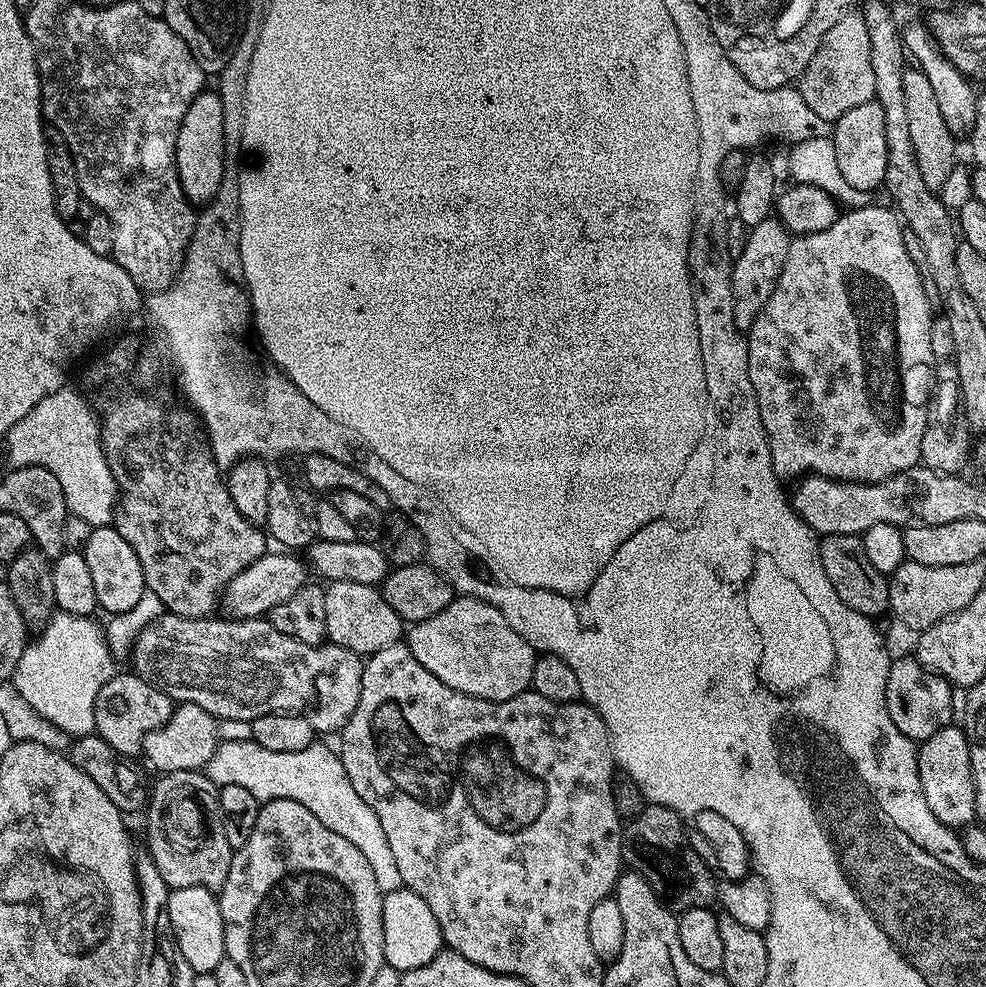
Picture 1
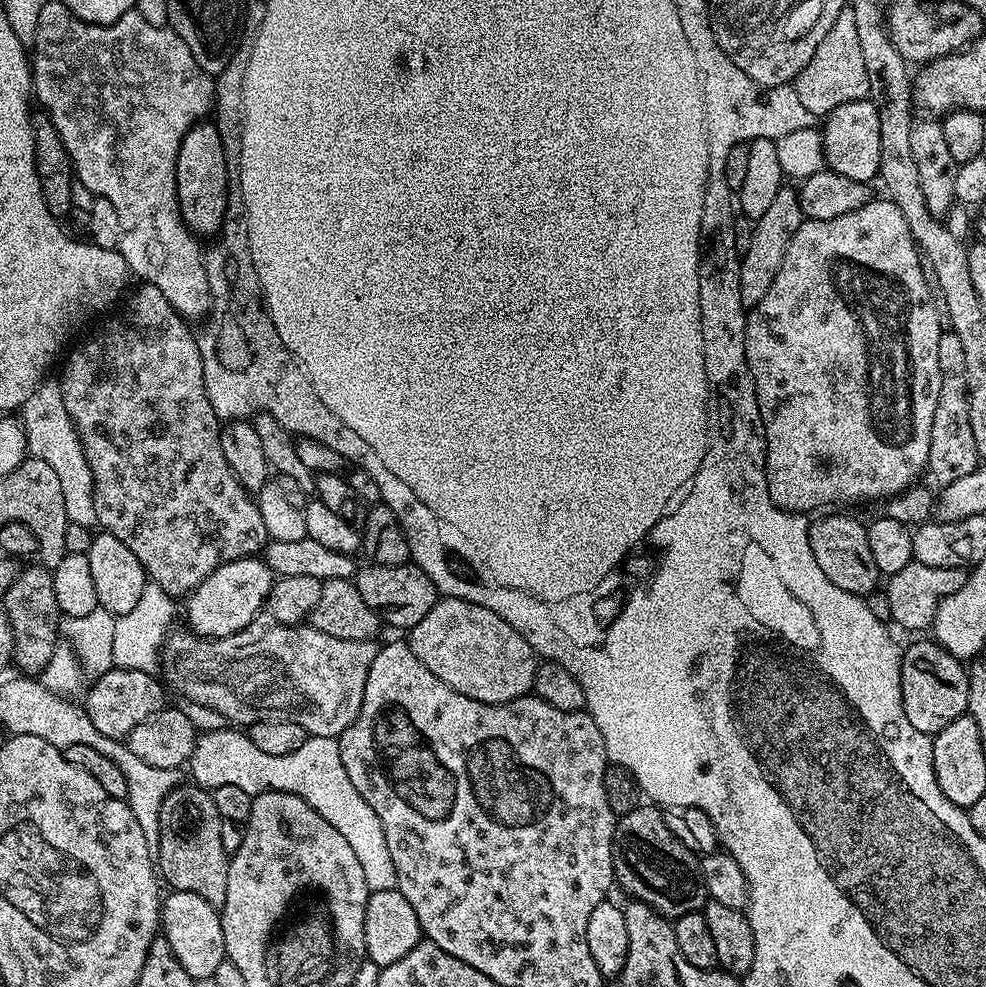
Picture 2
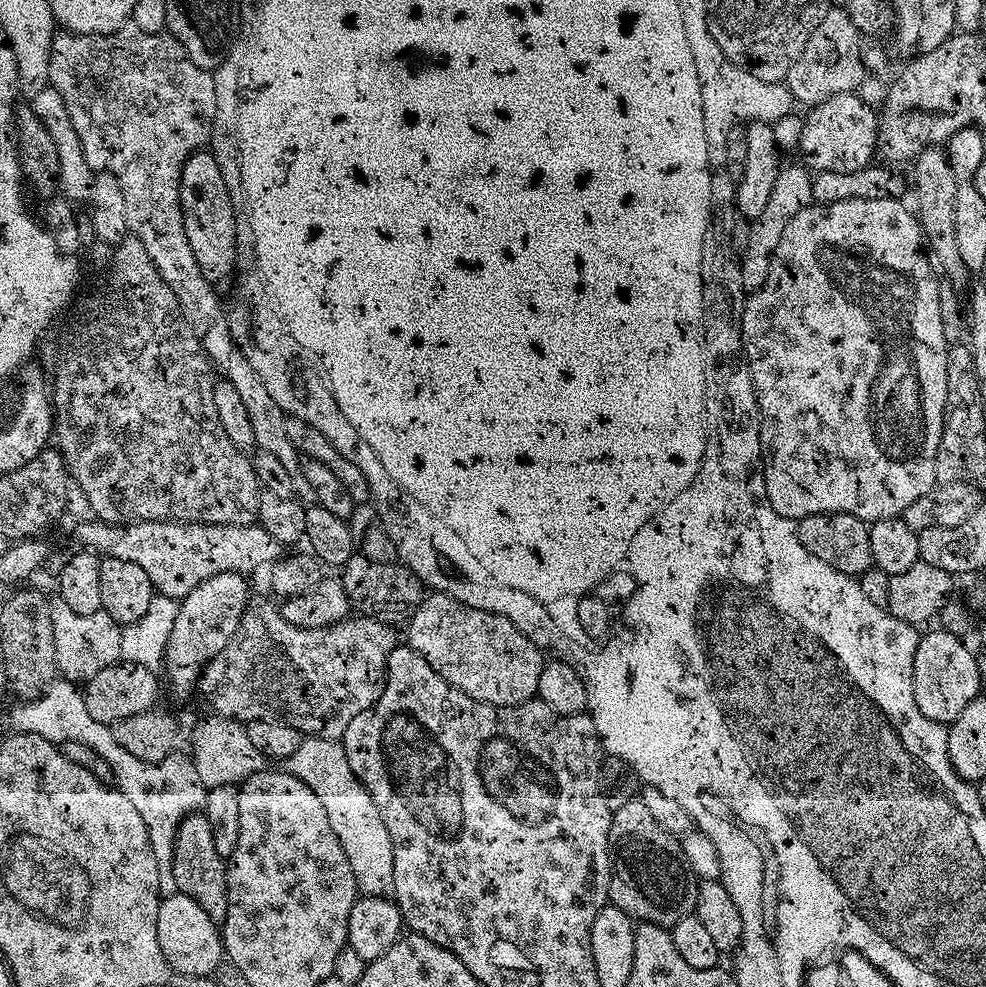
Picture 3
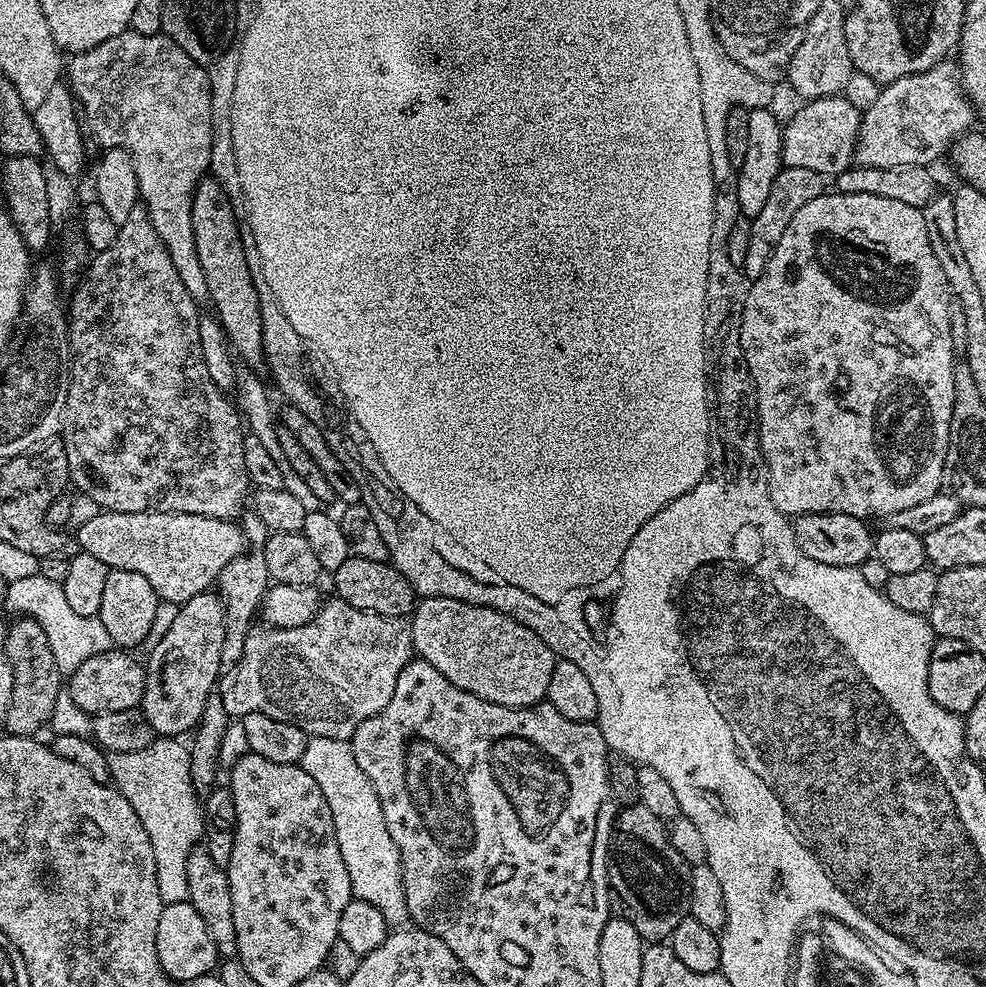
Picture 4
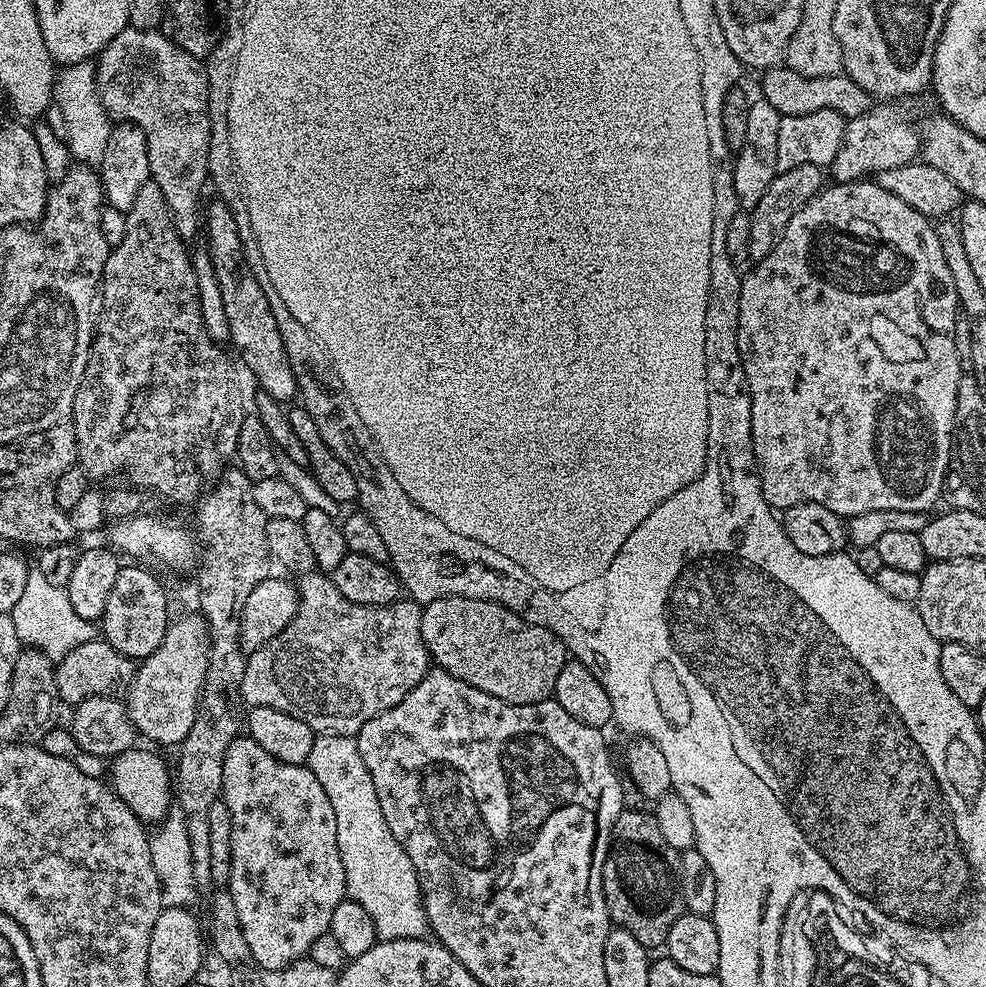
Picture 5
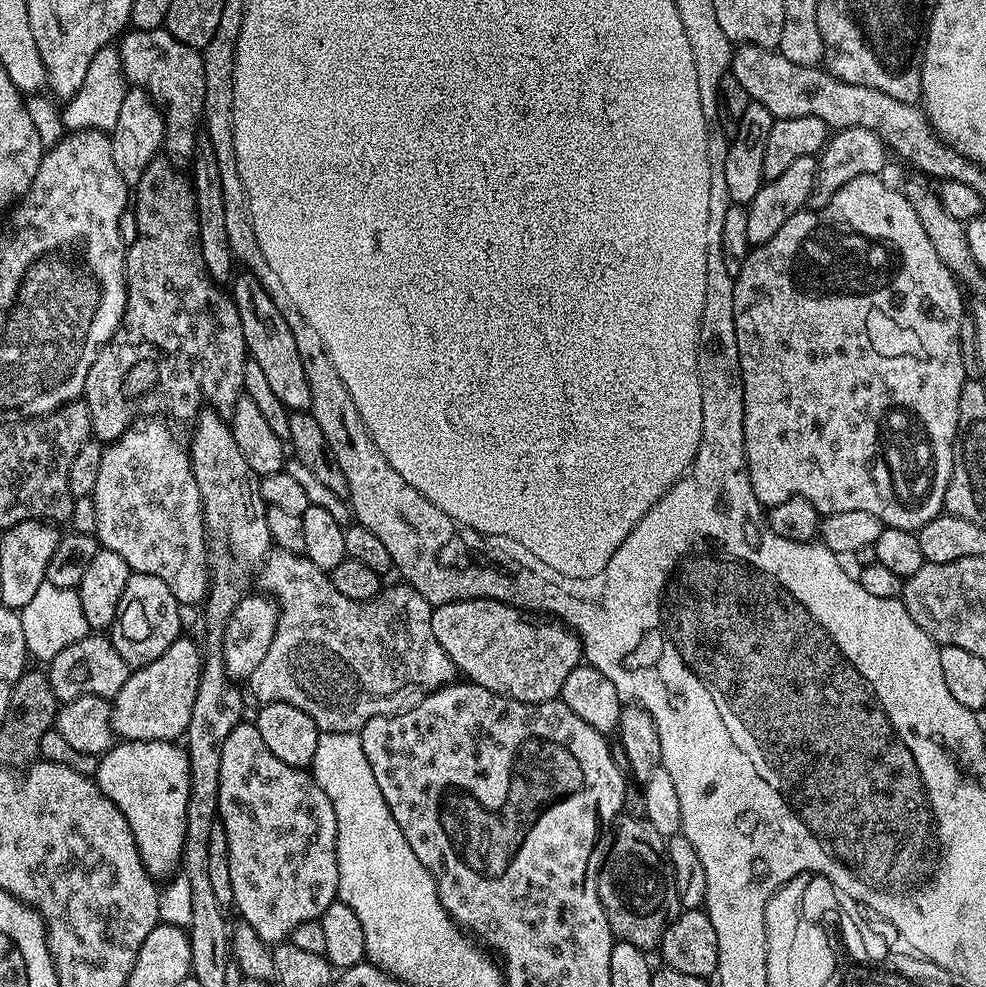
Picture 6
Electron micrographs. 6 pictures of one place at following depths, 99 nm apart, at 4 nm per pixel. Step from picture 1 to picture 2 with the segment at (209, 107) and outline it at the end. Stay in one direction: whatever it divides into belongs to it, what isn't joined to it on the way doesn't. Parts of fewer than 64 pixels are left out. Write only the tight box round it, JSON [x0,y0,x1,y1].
[176,123,228,237]

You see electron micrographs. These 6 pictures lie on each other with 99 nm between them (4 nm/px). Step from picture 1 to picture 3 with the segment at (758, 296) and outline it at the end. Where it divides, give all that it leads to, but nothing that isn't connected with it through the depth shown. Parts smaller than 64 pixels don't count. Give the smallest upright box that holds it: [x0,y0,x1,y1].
[739,162,813,290]

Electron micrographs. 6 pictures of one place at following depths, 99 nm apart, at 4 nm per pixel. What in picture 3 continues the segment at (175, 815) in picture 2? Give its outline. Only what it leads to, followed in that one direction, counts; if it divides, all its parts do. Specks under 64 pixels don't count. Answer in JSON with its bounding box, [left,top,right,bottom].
[173,811,228,926]

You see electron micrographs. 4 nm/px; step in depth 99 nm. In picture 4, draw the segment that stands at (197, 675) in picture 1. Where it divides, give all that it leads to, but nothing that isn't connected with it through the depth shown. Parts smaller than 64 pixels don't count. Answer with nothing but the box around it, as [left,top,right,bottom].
[218,598,414,741]

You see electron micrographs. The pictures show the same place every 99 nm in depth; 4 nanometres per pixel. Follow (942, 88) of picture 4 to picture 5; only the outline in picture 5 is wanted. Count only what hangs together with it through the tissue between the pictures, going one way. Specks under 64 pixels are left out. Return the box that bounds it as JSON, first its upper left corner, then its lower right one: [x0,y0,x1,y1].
[830,102,922,184]

